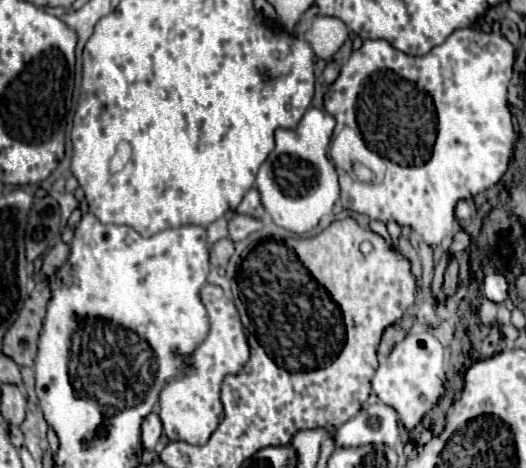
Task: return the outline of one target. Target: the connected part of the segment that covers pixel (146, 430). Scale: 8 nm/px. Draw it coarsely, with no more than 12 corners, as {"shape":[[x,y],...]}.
{"shape":[[156,411],[142,423],[142,445],[154,449],[162,423]]}

